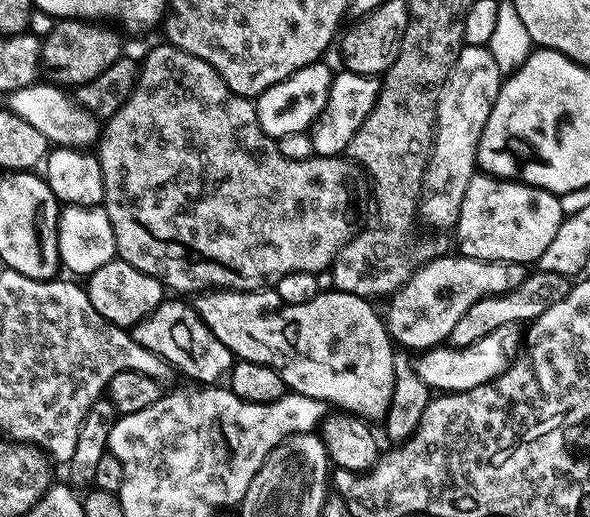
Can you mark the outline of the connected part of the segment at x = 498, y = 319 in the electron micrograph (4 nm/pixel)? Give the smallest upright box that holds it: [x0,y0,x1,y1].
[447,270,572,347]

